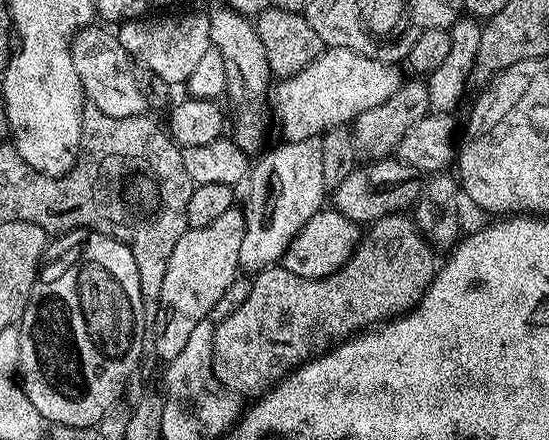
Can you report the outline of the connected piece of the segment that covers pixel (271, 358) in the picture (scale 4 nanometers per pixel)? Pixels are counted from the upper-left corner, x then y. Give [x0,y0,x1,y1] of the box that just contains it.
[212,213,438,399]

